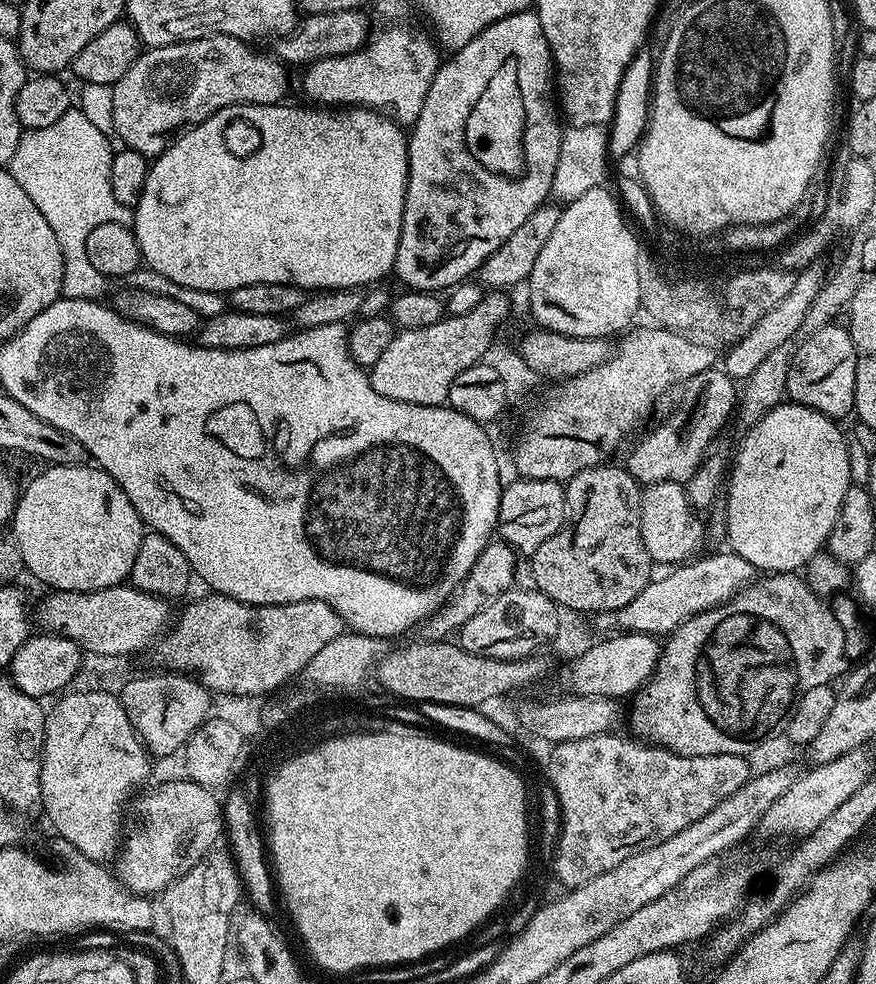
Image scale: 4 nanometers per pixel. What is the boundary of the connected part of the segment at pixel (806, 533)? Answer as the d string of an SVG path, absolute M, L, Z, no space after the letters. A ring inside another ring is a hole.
M781 402L771 408L739 441L740 449L737 452L735 449L730 475L726 480L726 540L732 543L729 544L731 551L746 558L753 569L764 574L795 573L809 564L827 545L834 518L838 518L838 510L842 506L842 498L846 498L846 490L854 480L848 444L836 424L839 423L833 417L824 416L818 410Z

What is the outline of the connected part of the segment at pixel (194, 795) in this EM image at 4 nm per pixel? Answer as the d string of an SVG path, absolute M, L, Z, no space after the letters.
M181 778L164 782L156 791L145 791L142 826L130 838L130 846L119 853L117 879L136 895L154 896L188 873L208 855L225 829L223 803L211 789Z

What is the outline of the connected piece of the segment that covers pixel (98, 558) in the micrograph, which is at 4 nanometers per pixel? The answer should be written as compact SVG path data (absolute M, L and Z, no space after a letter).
M53 464L45 467L43 469L45 472L38 473L25 488L23 485L16 502L16 511L12 513L10 521L10 529L12 528L13 532L11 535L22 554L25 569L29 573L32 571L42 583L49 584L49 589L57 592L93 592L103 588L113 588L115 584L125 583L131 577L134 557L138 555L138 546L142 546L142 538L146 535L144 521L141 520L138 510L134 510L130 498L126 498L126 494L120 489L118 482L114 482L114 478L110 478L110 474L106 474L99 466L88 467L84 464Z

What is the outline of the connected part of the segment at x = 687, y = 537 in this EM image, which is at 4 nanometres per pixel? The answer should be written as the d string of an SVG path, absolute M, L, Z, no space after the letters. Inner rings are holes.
M658 482L647 485L640 494L640 525L642 542L646 542L652 561L657 565L679 566L693 559L706 544L706 524L700 516L689 502L684 484Z

